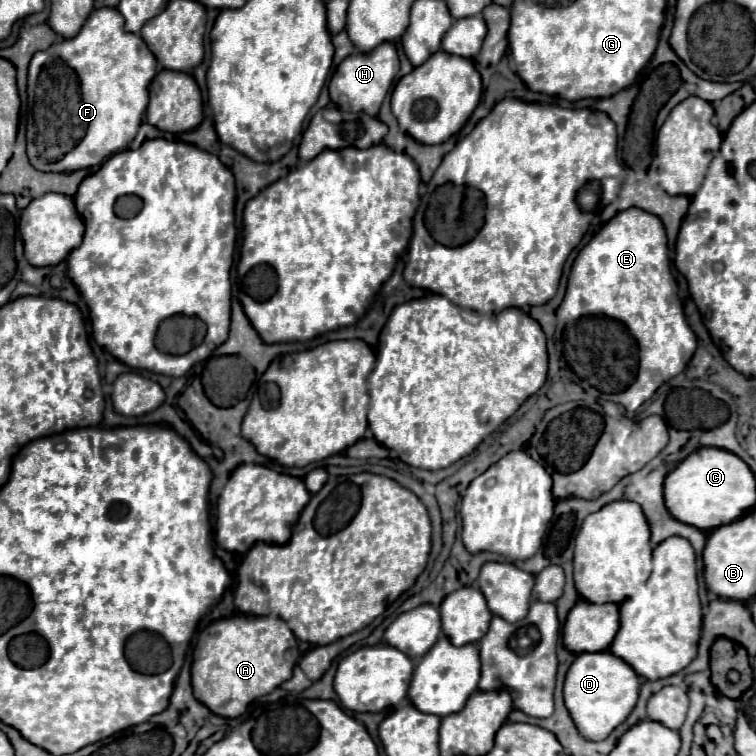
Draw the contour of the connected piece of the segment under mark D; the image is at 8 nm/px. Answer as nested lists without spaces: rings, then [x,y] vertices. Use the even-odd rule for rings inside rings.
[[[609,650],[583,652],[575,656],[565,678],[565,706],[587,740],[603,740],[631,714],[639,696],[639,686],[635,670]]]

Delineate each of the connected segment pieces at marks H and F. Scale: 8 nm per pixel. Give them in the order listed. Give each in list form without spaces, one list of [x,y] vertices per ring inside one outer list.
[[[383,42],[373,52],[367,52],[367,54],[365,52],[353,52],[337,66],[337,70],[329,82],[331,102],[341,112],[365,110],[367,114],[377,114],[397,72],[399,72],[399,56],[397,56],[393,42]]]
[[[117,8],[93,10],[75,38],[55,42],[33,56],[29,64],[29,90],[35,130],[27,138],[29,162],[41,172],[73,172],[103,164],[109,156],[125,150],[135,138],[149,102],[147,86],[157,74],[155,56],[139,34],[125,32],[125,20]]]

